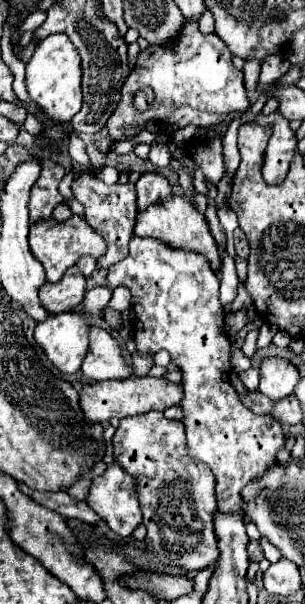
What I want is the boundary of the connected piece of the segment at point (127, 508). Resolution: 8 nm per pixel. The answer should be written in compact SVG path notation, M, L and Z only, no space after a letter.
M119 463L107 467L97 483L91 485L87 505L109 525L119 537L131 537L141 523L141 509L135 497L135 481L119 469Z

